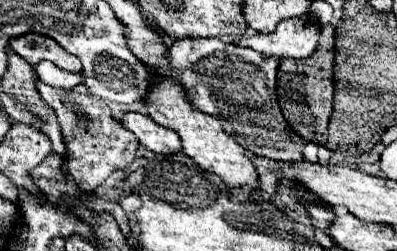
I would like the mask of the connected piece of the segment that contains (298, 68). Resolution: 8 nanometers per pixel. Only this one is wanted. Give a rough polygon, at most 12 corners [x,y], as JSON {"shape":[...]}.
{"shape":[[334,28],[310,58],[282,58],[276,92],[302,138],[324,144],[332,116]]}

